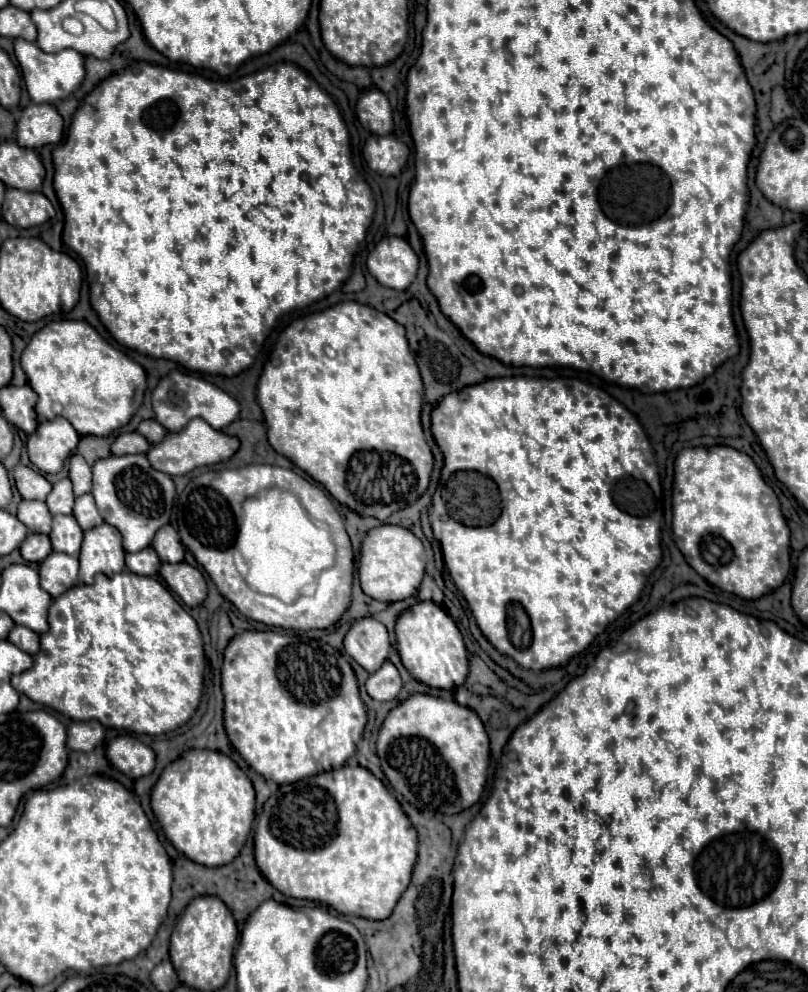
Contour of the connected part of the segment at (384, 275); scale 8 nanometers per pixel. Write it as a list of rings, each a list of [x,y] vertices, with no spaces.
[[[384,237],[368,255],[370,275],[384,287],[406,289],[418,271],[418,257],[404,237]]]

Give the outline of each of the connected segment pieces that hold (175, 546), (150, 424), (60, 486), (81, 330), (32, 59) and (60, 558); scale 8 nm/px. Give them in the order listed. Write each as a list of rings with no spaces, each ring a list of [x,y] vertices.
[[[164,525],[164,527],[158,529],[158,533],[152,539],[152,547],[154,547],[154,551],[158,553],[158,557],[164,563],[180,563],[180,561],[184,561],[186,549],[184,549],[182,541],[178,539],[178,533],[170,525]]]
[[[154,419],[142,421],[142,423],[138,425],[138,433],[140,433],[140,435],[144,435],[152,445],[160,443],[160,441],[166,437],[166,429],[164,429],[158,421],[154,421]]]
[[[70,479],[58,481],[52,487],[50,495],[46,497],[46,505],[48,505],[48,509],[50,509],[52,515],[58,515],[58,513],[70,515],[72,507],[74,507],[74,501],[76,501],[76,497],[72,493],[72,481]]]
[[[52,321],[40,329],[22,351],[20,365],[36,391],[40,419],[64,417],[78,435],[108,437],[128,425],[142,405],[146,373],[128,355],[104,341],[86,321]]]
[[[26,39],[14,41],[14,53],[22,69],[22,77],[28,89],[28,95],[34,103],[56,103],[72,95],[80,83],[84,81],[86,69],[84,69],[84,55],[74,49],[64,49],[60,53],[44,53],[36,43],[30,43]]]
[[[52,551],[40,563],[40,587],[52,597],[62,595],[78,581],[78,557]]]

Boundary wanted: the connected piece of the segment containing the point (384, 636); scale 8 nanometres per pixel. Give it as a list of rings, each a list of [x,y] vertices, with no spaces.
[[[364,617],[350,627],[344,647],[360,667],[364,667],[368,673],[376,673],[388,659],[390,637],[380,621],[374,617]]]

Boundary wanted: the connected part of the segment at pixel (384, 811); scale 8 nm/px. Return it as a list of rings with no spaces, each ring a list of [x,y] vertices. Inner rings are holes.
[[[344,765],[292,785],[282,785],[278,793],[264,803],[258,817],[254,855],[260,873],[280,893],[324,903],[342,915],[380,921],[392,913],[400,895],[410,885],[416,863],[416,829],[380,779],[360,765]]]

